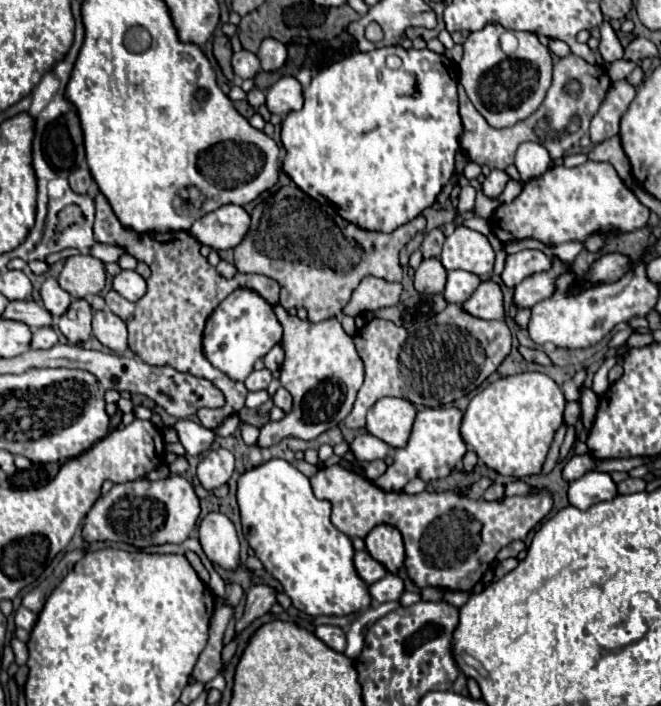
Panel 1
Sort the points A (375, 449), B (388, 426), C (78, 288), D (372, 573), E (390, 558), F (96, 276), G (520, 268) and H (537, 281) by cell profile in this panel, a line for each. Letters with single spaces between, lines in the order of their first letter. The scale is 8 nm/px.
A
B
C F
D
E
G
H

